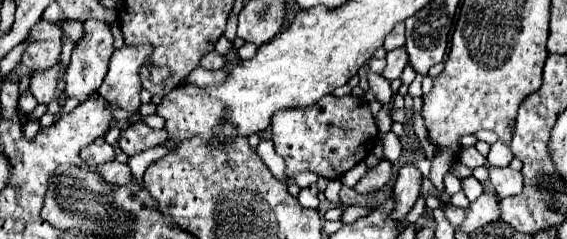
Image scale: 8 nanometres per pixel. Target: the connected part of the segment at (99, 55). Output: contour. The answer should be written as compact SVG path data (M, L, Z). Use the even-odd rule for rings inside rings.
M87 20L83 24L83 38L75 44L73 48L73 56L71 56L71 64L65 72L65 82L67 82L67 88L65 88L65 94L69 98L77 98L77 100L87 100L87 96L95 90L99 90L105 74L107 74L107 68L109 68L109 60L111 60L111 54L113 54L113 34L109 30L109 24L103 22L103 20Z

